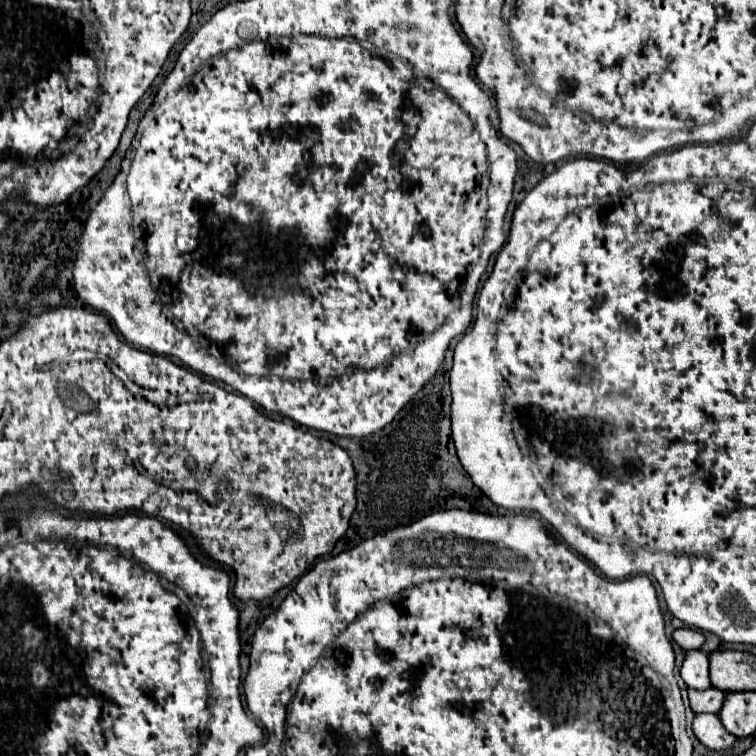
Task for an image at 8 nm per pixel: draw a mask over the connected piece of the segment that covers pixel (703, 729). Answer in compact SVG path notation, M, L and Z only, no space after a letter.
M705 712L703 714L695 714L693 732L711 750L729 748L737 740L731 732L725 732L725 726L721 724L717 714L705 714Z

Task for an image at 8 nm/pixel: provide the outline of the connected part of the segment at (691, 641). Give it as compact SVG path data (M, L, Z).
M677 628L673 632L673 640L683 648L683 650L695 650L695 648L701 648L705 638L699 630L693 630L693 628Z

